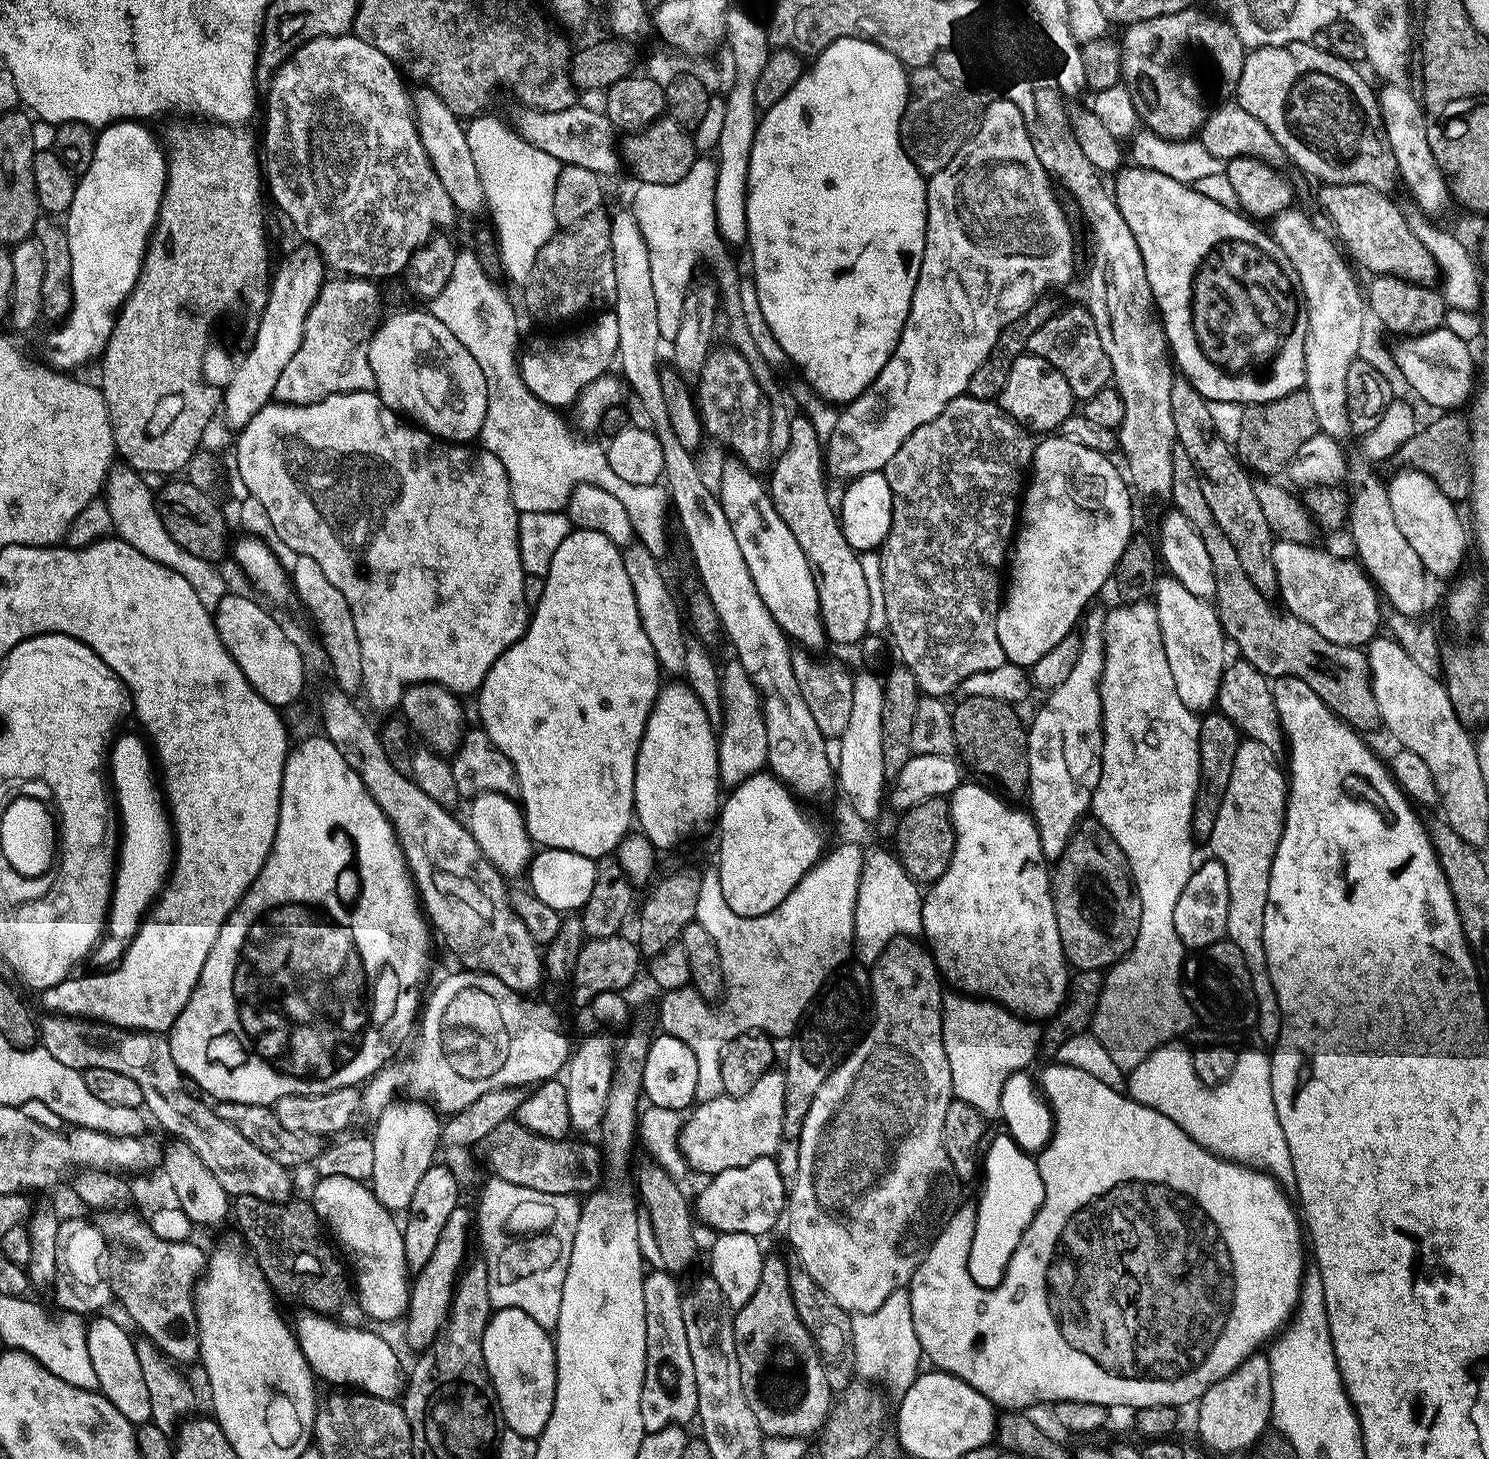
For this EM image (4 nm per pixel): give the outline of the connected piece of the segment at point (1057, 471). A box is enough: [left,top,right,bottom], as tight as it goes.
[996,434,1134,666]

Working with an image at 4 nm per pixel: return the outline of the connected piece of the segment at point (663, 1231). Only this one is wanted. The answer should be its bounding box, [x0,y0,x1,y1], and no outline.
[636,1164,699,1276]

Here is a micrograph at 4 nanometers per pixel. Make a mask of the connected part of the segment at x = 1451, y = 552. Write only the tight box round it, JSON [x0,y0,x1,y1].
[1387,470,1470,578]

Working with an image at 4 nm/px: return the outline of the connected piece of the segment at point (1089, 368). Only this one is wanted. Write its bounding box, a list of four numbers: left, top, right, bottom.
[1027,310,1112,402]

